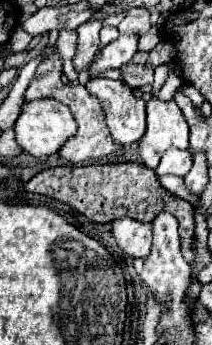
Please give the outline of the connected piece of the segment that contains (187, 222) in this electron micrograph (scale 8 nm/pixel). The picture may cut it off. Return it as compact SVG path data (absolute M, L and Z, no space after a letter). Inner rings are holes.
M122 162L122 164L104 164L104 166L62 166L62 168L48 168L36 174L26 186L28 192L42 194L60 202L70 204L74 210L84 214L90 222L112 222L116 218L134 218L138 222L154 222L158 212L170 212L180 222L180 242L182 254L188 262L194 260L194 208L168 194L156 178L156 172L148 166L138 162Z

